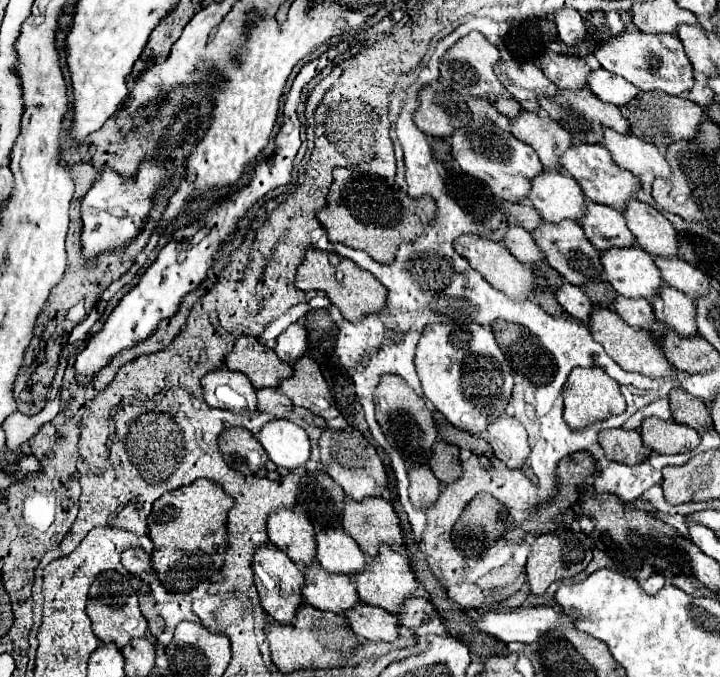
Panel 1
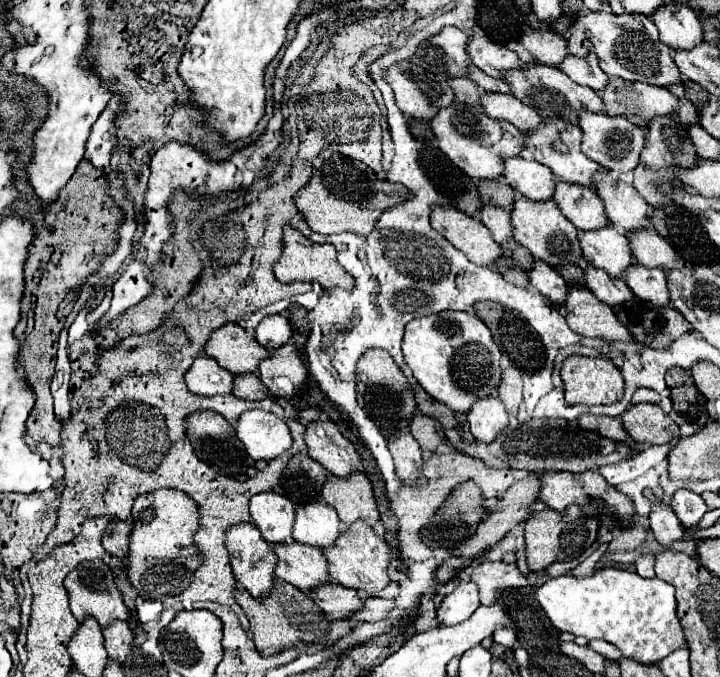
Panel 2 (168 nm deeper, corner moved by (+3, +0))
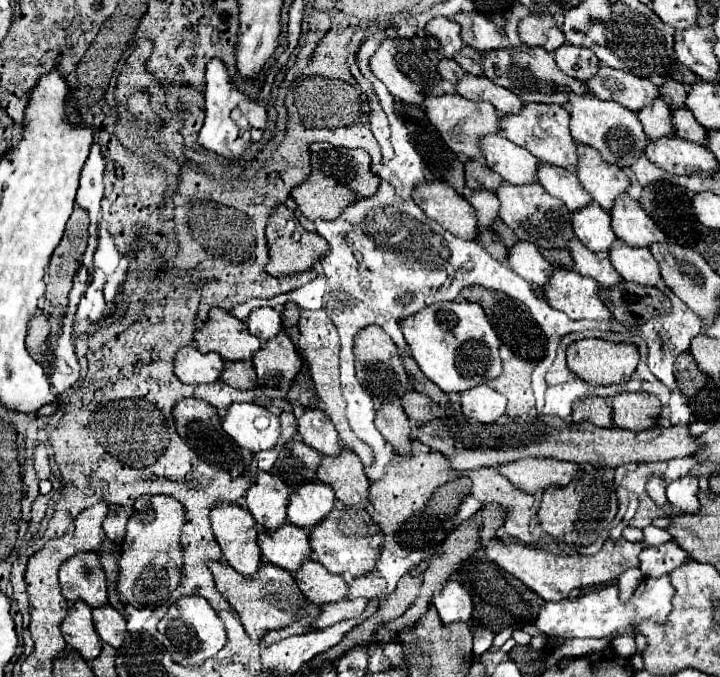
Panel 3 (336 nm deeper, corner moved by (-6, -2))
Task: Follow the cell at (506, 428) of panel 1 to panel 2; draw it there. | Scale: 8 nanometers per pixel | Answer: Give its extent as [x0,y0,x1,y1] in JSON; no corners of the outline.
[466,396,508,444]

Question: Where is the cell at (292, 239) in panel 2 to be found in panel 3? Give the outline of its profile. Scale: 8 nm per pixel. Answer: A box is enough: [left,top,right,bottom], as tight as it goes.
[265,204,329,276]

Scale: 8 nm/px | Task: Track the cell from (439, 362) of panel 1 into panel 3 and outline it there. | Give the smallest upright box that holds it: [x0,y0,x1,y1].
[403,302,503,394]

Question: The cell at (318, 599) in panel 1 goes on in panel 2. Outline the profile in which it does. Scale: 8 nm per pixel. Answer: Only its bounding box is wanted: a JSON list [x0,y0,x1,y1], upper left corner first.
[274,542,330,592]

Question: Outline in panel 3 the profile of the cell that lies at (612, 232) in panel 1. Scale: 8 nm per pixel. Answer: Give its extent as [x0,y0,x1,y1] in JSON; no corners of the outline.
[537,164,593,212]

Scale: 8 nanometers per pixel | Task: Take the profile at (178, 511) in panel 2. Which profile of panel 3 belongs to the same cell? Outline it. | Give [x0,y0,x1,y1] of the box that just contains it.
[117,496,185,608]

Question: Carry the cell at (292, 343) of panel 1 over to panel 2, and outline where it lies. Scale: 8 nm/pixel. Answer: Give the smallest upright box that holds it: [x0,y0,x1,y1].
[254,316,292,350]

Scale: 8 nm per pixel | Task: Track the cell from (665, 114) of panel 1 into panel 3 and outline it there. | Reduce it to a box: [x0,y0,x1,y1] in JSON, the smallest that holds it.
[587,66,661,112]

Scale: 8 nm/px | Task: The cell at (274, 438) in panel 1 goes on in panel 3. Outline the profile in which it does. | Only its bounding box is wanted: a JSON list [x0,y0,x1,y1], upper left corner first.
[223,404,281,452]

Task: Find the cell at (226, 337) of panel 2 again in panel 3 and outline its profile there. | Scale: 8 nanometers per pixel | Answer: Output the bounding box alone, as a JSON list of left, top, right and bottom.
[195,308,261,362]

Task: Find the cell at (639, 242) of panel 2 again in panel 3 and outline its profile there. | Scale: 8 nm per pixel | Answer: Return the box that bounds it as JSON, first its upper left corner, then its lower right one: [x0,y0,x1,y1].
[611,194,667,248]

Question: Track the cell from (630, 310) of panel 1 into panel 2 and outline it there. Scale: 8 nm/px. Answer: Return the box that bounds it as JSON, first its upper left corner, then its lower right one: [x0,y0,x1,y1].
[584,264,634,306]

